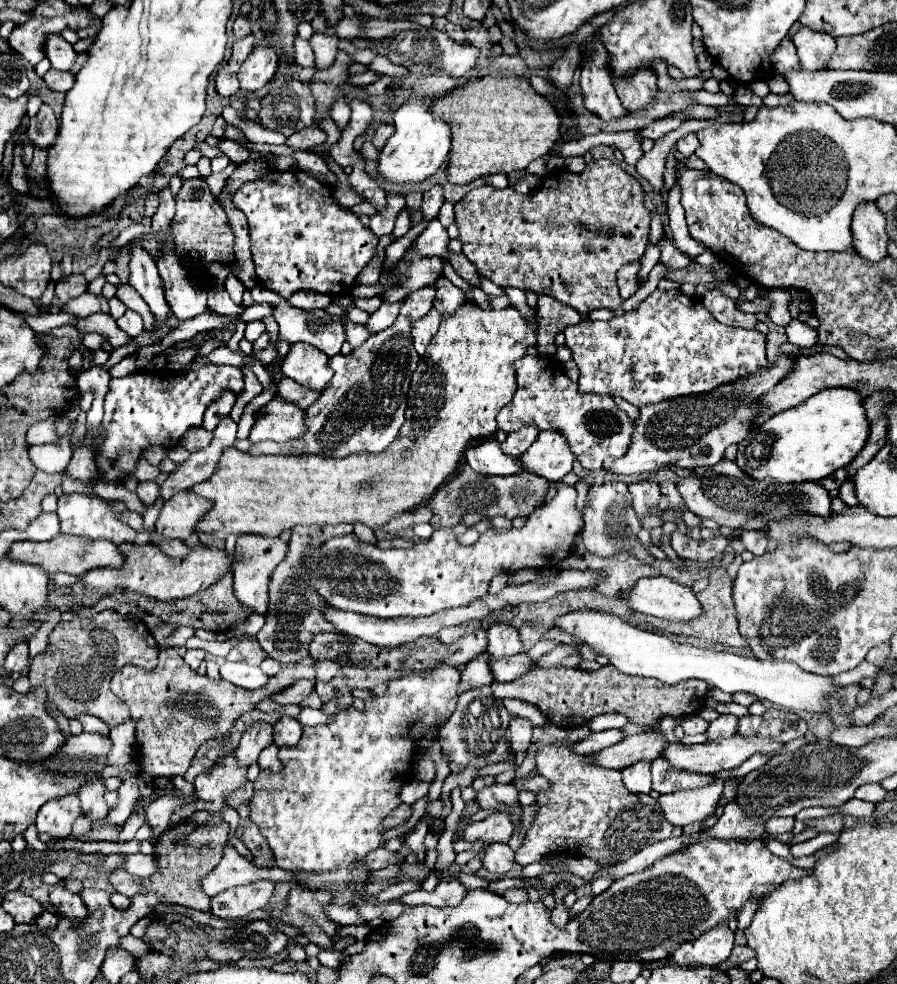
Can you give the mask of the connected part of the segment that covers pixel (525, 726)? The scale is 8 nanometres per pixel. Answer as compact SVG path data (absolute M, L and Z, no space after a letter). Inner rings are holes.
M511 718L511 726L509 726L509 748L513 754L517 752L527 752L529 744L531 744L531 722L525 718Z

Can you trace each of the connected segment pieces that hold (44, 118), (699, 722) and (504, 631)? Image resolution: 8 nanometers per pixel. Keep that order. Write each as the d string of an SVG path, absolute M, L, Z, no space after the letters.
M43 104L41 110L37 112L37 116L31 118L27 136L35 148L49 148L57 136L57 130L59 130L59 122L57 122L51 106Z
M687 716L681 720L681 726L685 730L685 734L703 734L709 726L709 722L705 722L701 716Z
M491 624L491 628L487 630L487 636L489 636L487 654L493 658L513 656L521 652L519 632L509 624Z

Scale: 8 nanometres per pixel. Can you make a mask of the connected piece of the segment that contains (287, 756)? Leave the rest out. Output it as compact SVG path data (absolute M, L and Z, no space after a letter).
M441 664L437 670L431 670L431 672L407 672L403 678L399 680L391 680L389 682L389 688L387 688L387 694L385 696L377 696L375 700L369 700L365 704L365 712L359 712L355 708L349 708L349 710L341 710L337 712L335 716L329 718L329 724L325 726L315 726L315 728L305 728L303 730L303 736L299 740L297 746L291 746L291 748L281 748L279 750L279 758L283 760L285 768L283 772L279 774L273 774L269 770L263 770L257 780L255 780L255 794L251 798L251 820L255 826L259 826L261 834L265 836L269 848L273 850L275 854L275 864L293 872L297 876L297 884L303 884L307 888L329 888L333 894L335 894L335 900L333 904L349 904L349 906L361 906L365 902L369 902L369 898L363 896L363 888L365 884L369 882L369 874L371 870L369 868L353 868L353 864L359 864L359 860L363 860L365 854L369 854L371 850L379 848L381 844L381 838L383 838L383 828L381 828L381 820L401 804L399 800L399 790L403 786L405 780L409 780L411 776L411 766L413 766L413 756L417 752L417 742L421 740L421 736L433 726L437 724L437 720L441 722L447 722L447 718L453 714L455 710L455 704L457 704L457 686L459 686L459 670L453 668L453 666L447 666L447 664Z

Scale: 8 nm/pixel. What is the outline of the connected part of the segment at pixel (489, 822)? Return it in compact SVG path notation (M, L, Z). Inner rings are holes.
M491 814L481 822L471 824L471 828L465 828L463 838L467 842L481 840L483 844L493 844L493 842L509 842L513 832L511 820L507 814Z

